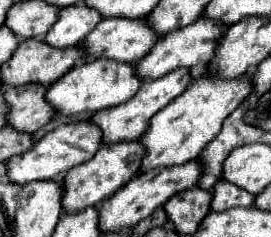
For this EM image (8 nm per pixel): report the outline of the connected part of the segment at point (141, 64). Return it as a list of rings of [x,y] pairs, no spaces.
[[[195,20],[195,24],[189,24],[187,28],[179,28],[179,32],[167,34],[167,38],[163,36],[151,48],[151,52],[137,62],[137,66],[135,66],[137,78],[157,80],[177,68],[193,68],[201,62],[209,62],[211,52],[215,52],[215,40],[219,40],[219,34],[223,34],[223,28],[211,28],[211,24],[207,24],[207,20]]]

